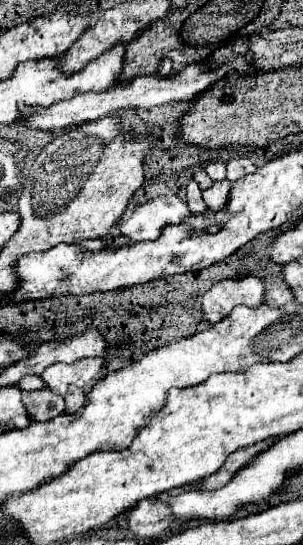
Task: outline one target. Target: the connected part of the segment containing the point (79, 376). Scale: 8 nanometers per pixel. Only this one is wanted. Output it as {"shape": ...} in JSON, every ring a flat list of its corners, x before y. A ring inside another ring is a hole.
{"shape":[[82,359,74,365,66,365,66,363,52,365,40,377,52,393,64,397,68,391,68,385,84,387,86,383,90,383,96,377,96,373,102,367,104,367,102,359]]}

